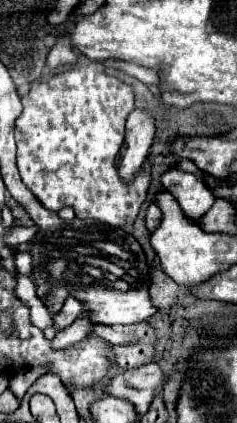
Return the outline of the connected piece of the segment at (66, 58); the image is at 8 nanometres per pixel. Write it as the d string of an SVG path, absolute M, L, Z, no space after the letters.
M58 36L54 48L50 50L50 54L46 58L46 66L48 66L48 70L54 70L60 64L66 66L66 64L74 64L76 60L78 60L76 52L72 52L72 48L70 48L70 38L68 36Z

